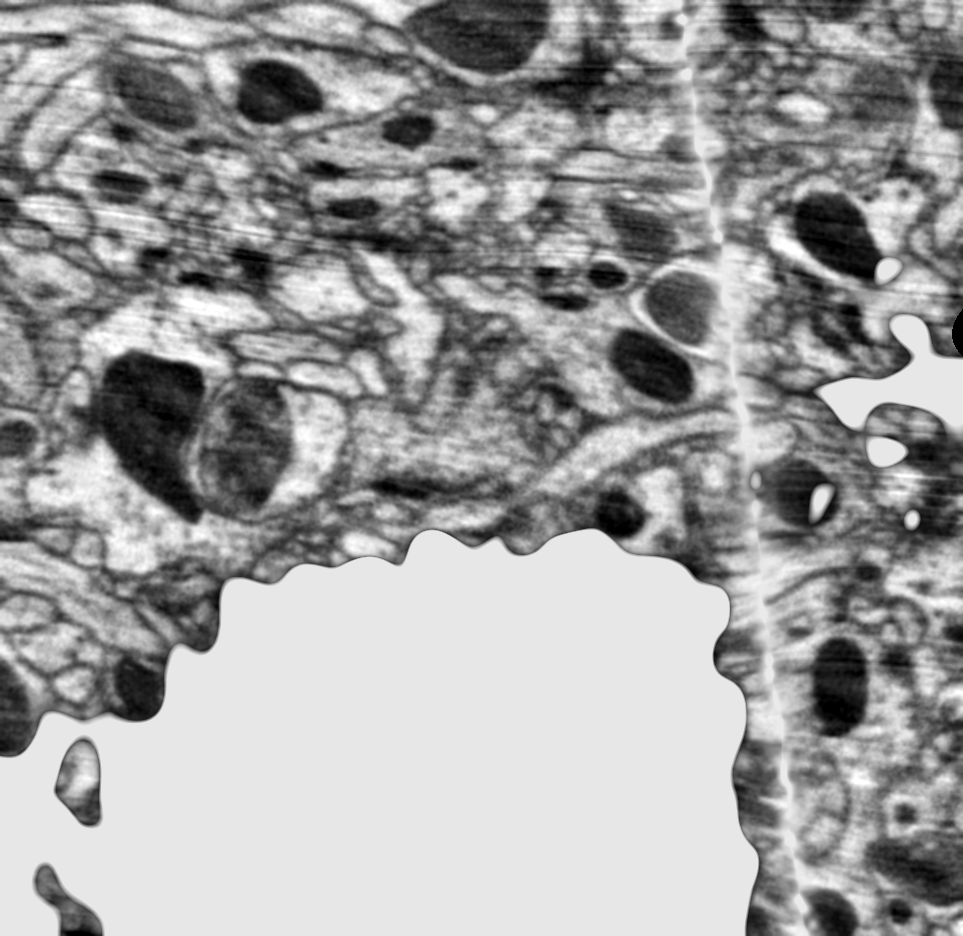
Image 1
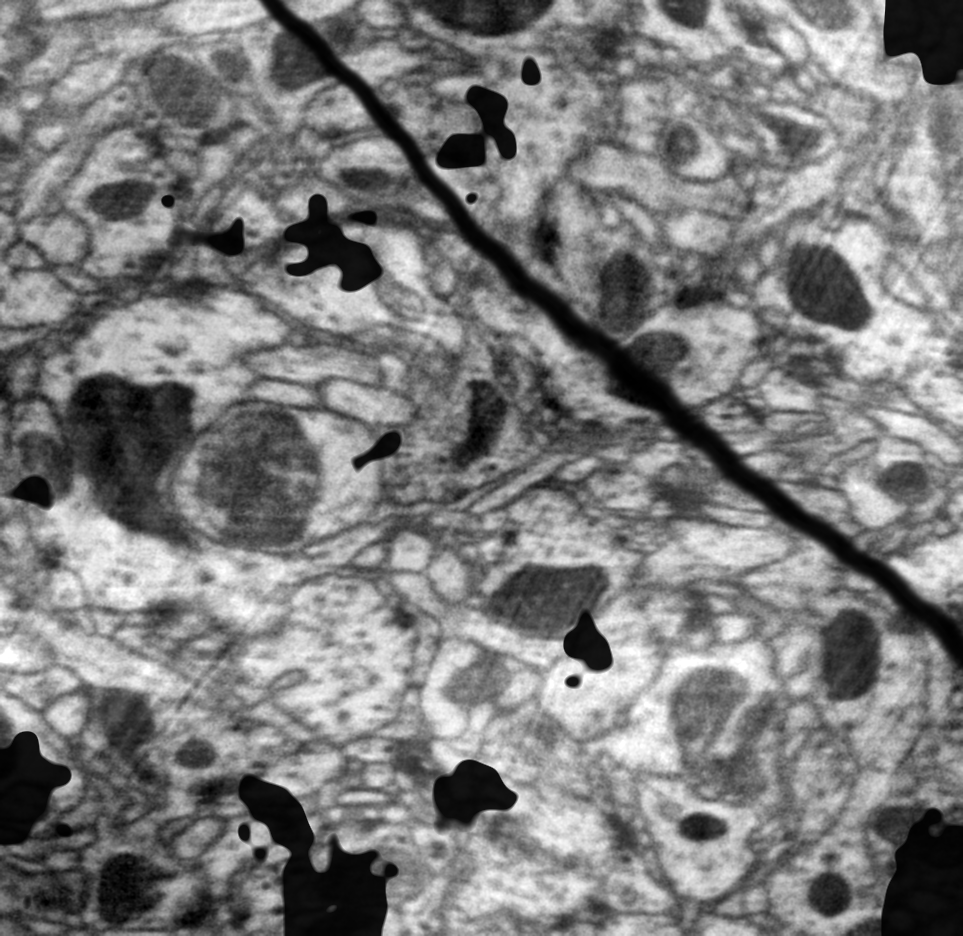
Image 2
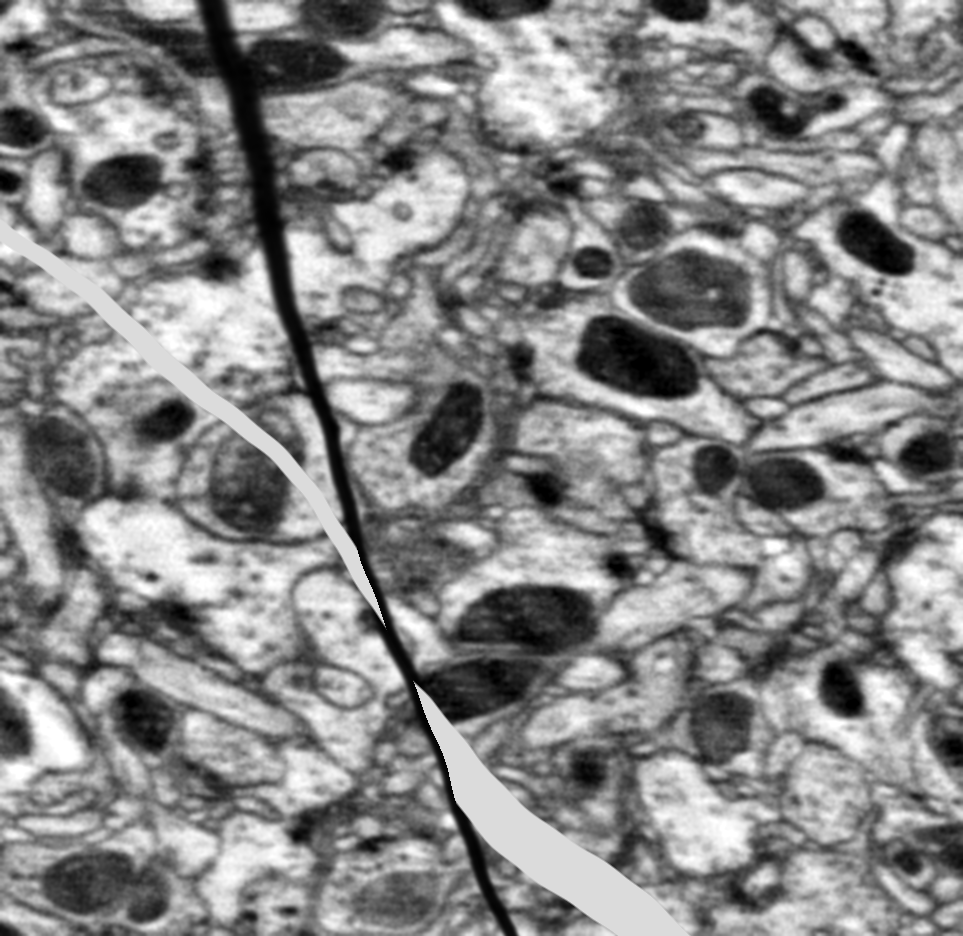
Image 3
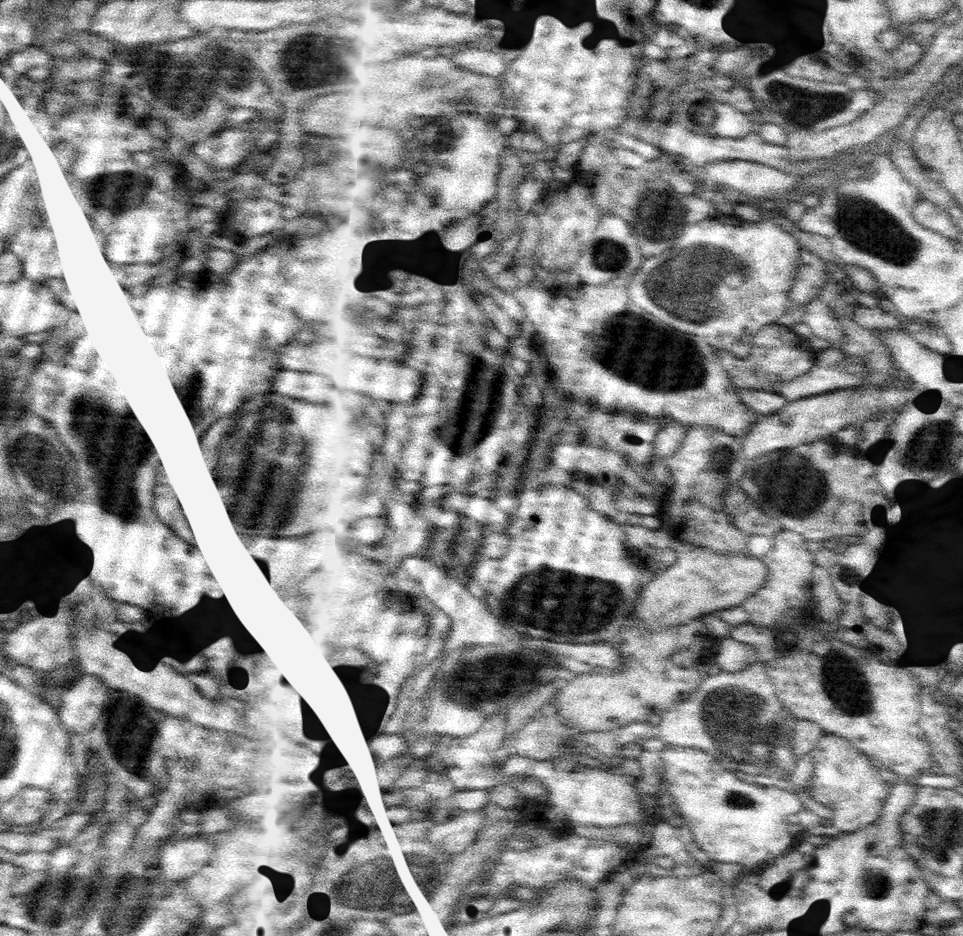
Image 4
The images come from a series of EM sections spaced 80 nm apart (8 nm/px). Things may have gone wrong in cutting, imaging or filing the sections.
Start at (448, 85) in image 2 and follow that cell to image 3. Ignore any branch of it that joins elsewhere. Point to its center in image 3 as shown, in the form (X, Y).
(431, 85)

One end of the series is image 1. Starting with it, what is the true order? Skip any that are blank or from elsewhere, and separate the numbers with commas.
1, 2, 4, 3

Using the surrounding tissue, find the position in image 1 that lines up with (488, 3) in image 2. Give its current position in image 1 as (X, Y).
(492, 43)

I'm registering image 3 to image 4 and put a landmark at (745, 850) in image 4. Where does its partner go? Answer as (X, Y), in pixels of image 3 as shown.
(720, 863)

